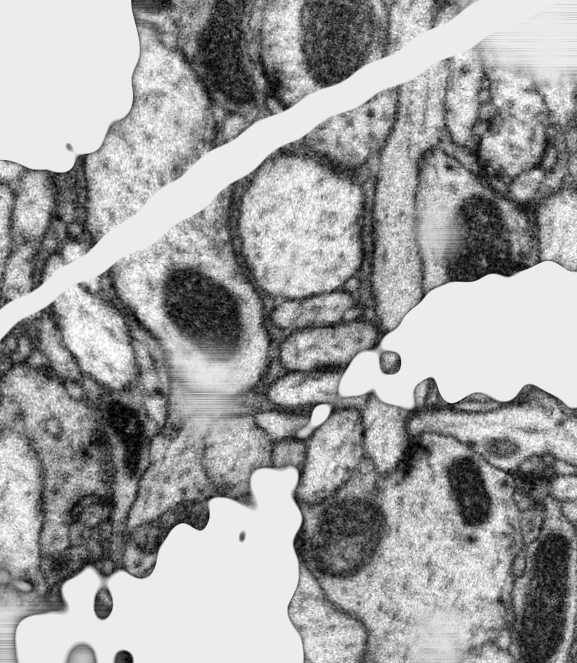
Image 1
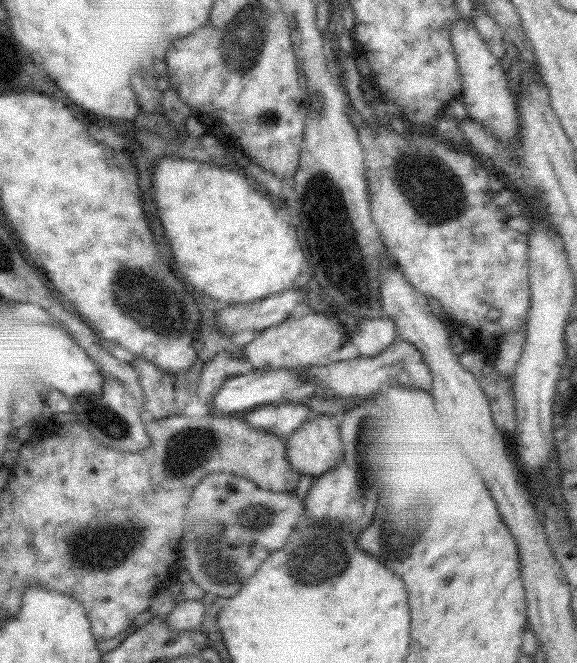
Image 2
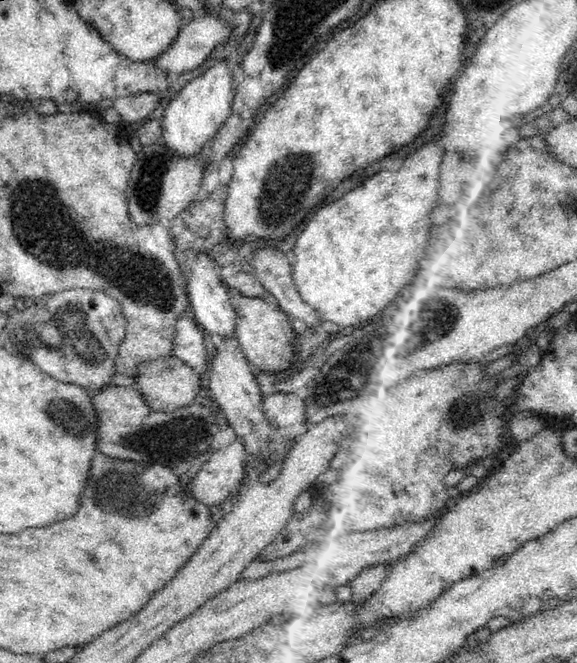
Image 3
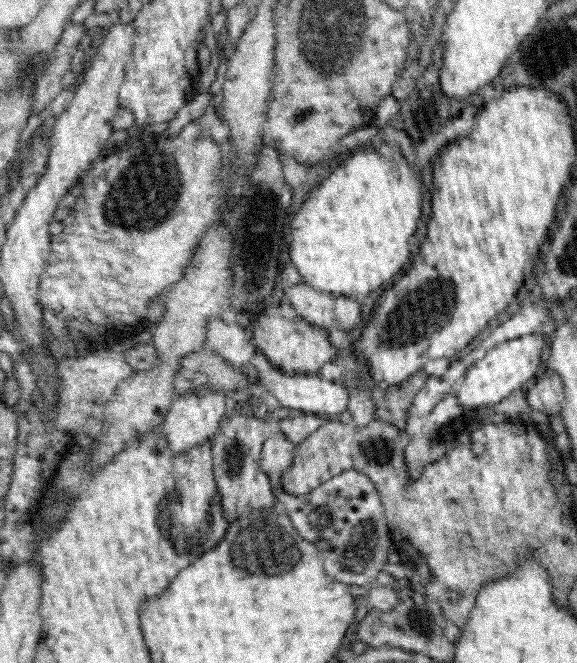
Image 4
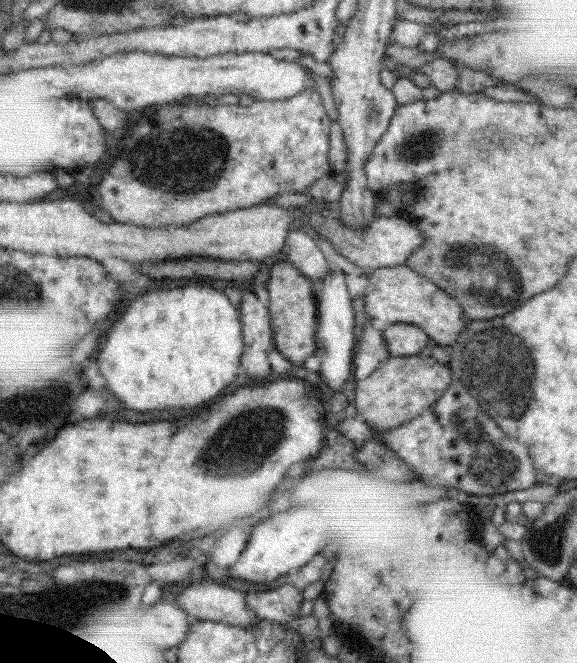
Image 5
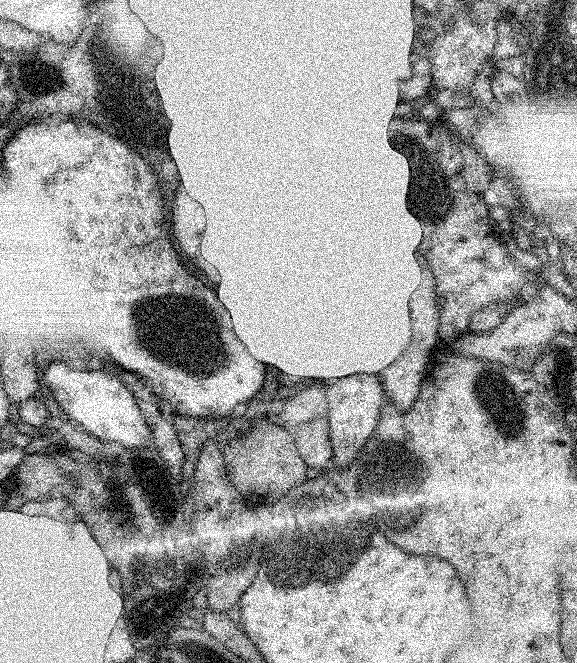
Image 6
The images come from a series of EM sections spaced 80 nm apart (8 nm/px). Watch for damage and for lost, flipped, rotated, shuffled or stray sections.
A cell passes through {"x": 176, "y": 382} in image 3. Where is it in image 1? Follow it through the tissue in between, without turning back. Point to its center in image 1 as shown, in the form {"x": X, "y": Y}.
{"x": 289, "y": 455}

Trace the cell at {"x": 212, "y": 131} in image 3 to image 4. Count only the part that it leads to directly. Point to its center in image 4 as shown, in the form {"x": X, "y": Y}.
{"x": 508, "y": 366}

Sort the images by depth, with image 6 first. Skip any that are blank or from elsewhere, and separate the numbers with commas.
6, 1, 5, 4, 2, 3

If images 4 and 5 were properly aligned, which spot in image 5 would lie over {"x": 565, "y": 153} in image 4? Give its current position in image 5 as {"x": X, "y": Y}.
{"x": 29, "y": 554}

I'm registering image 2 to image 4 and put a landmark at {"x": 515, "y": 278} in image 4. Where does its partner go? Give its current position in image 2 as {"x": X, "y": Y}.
{"x": 50, "y": 270}

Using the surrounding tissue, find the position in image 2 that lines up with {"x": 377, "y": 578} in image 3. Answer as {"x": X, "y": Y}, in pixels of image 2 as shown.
{"x": 574, "y": 321}

